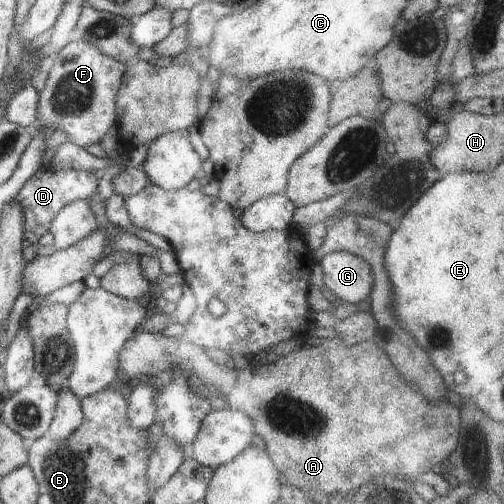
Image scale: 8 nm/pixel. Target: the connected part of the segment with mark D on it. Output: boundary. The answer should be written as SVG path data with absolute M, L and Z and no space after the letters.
M40 168L21 187L14 202L22 206L24 214L23 241L25 245L39 244L40 238L49 233L54 216L72 202L88 199L97 194L100 174L81 169Z

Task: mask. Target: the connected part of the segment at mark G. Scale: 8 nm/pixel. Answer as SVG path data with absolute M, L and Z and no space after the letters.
M347 251L330 252L319 262L324 271L324 286L345 303L369 299L373 288L371 267Z

